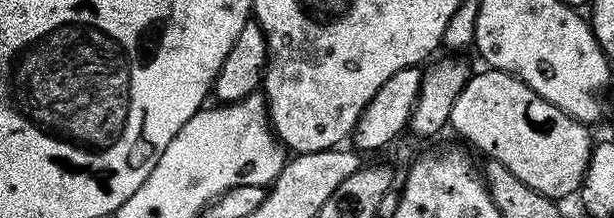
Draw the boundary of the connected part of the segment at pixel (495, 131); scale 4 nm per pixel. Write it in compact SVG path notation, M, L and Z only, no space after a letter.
M487 68L485 72L475 72L452 103L449 128L454 128L467 141L467 146L475 145L483 153L483 158L504 163L504 167L508 167L508 171L512 171L516 179L520 179L538 193L543 193L545 197L573 198L586 177L592 148L589 133L591 130L576 118L570 117L560 107L542 99L532 87L513 73L494 68Z

